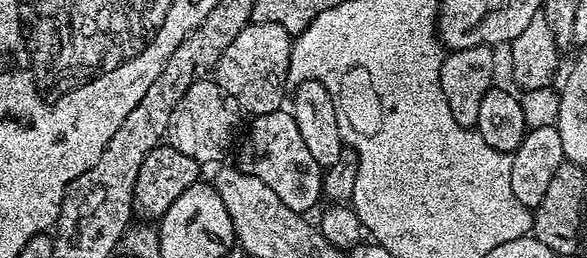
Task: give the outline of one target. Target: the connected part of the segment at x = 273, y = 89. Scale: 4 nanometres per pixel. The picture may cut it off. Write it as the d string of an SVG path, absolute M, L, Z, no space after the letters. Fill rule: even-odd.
M276 22L249 23L246 29L242 29L237 37L234 37L225 53L222 53L214 72L215 82L238 101L243 112L250 112L251 116L279 110L283 106L284 91L288 89L287 77L293 42L291 32ZM248 47L264 47L262 95L258 93L260 81L254 79L254 73L248 75Z

